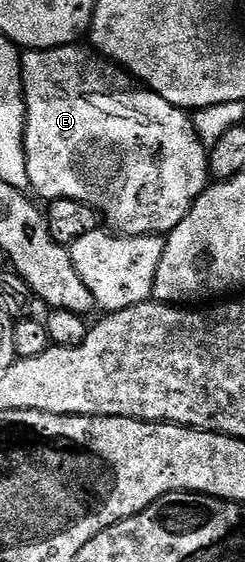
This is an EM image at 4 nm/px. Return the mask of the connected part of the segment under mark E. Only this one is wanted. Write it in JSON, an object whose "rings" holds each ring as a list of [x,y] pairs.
{"rings":[[[78,43],[54,49],[31,49],[22,56],[21,78],[25,87],[25,158],[27,159],[27,175],[31,179],[31,190],[38,198],[45,197],[46,202],[75,199],[79,203],[89,204],[101,214],[102,222],[112,232],[122,237],[167,235],[172,229],[179,227],[183,219],[187,219],[193,203],[199,199],[199,195],[205,193],[211,184],[209,149],[196,133],[193,117],[186,110],[167,103],[167,99],[163,99],[148,87],[138,87],[129,70],[122,69],[117,62],[109,60],[108,57],[102,57],[92,48],[84,49],[83,46],[84,44]]]}

